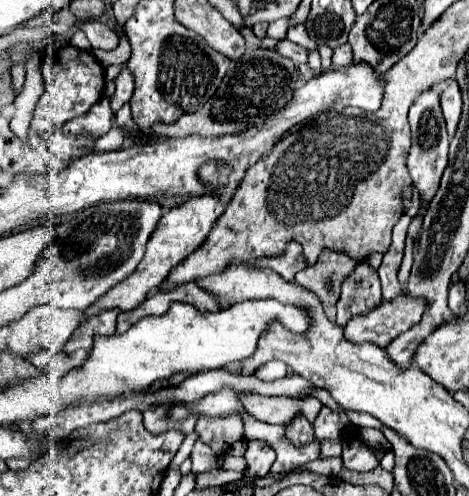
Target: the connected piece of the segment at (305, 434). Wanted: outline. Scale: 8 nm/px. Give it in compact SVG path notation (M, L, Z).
M296 414L286 426L286 436L300 436L300 444L310 444L314 440L314 430L302 414Z

